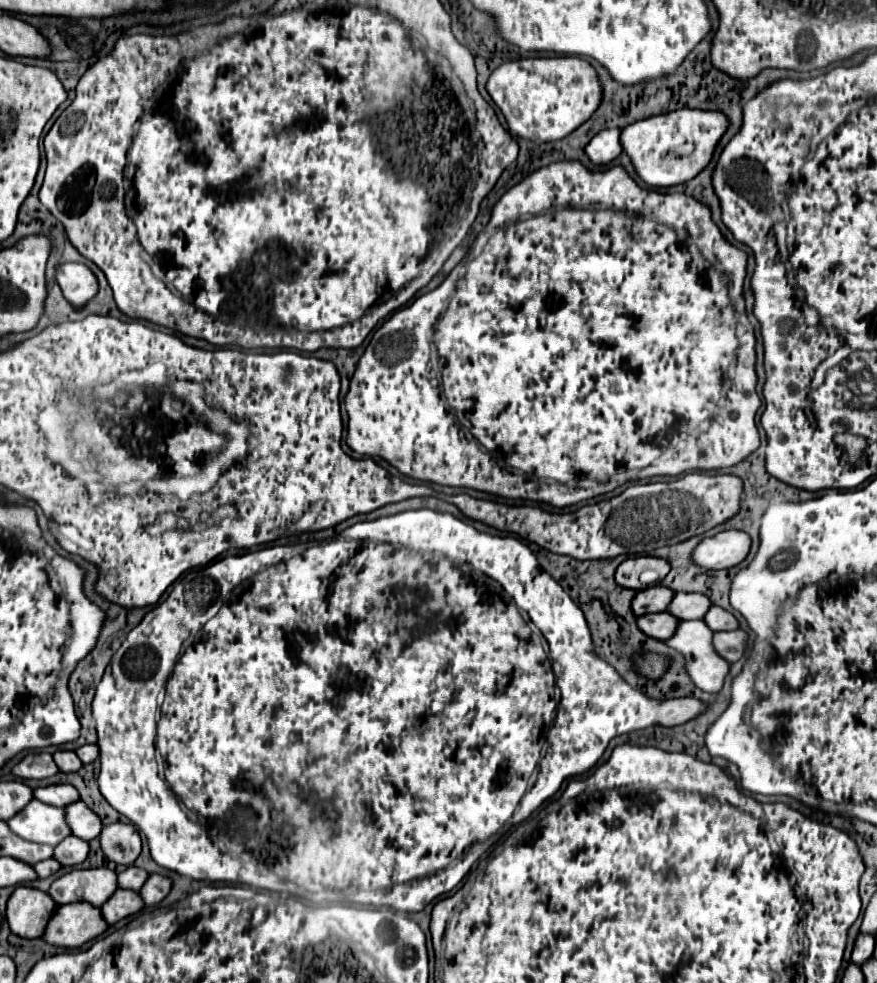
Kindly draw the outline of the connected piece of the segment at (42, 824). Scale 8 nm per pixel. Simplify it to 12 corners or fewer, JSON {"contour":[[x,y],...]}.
{"contour":[[33,799],[7,825],[51,847],[71,835],[65,811]]}

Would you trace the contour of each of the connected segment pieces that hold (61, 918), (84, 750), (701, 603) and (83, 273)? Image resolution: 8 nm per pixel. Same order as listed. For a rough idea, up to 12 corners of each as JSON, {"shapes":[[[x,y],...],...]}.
{"shapes":[[[85,901],[61,905],[43,939],[81,947],[107,929]],[[83,745],[75,753],[81,763],[97,759],[97,745]],[[675,593],[667,613],[701,619],[711,601],[701,593]],[[83,263],[57,265],[55,279],[71,305],[97,293],[97,279]]]}

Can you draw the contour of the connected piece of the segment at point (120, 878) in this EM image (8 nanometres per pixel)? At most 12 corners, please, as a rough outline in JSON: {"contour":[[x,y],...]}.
{"contour":[[131,865],[117,875],[121,889],[139,891],[149,877]]}

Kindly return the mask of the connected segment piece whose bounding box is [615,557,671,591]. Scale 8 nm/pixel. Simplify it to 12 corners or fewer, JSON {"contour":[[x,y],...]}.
{"contour":[[657,557],[625,559],[615,581],[621,587],[643,589],[639,575],[653,569],[663,579],[669,563]]}

